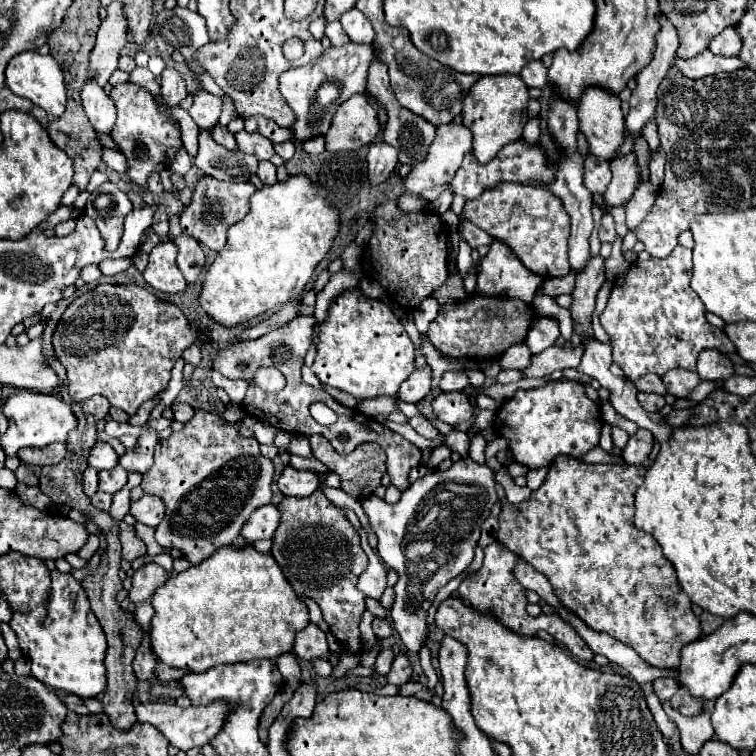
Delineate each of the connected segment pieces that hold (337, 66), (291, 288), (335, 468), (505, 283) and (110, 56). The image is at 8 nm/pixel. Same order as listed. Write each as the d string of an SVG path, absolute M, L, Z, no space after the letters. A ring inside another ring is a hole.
M349 41L347 45L341 47L329 47L323 51L323 55L319 59L315 59L313 63L307 63L303 67L295 67L289 69L285 73L281 73L279 77L279 89L283 93L283 97L287 99L289 107L295 111L297 115L297 123L291 125L291 131L295 135L297 141L307 141L315 135L325 135L325 131L331 125L331 117L337 111L337 107L349 99L355 93L365 93L365 81L367 81L367 67L371 63L373 57L373 47L371 45L363 45L363 43L353 43ZM323 83L333 83L339 89L339 97L323 107L317 103L317 89Z
M305 175L289 177L285 183L259 189L251 197L249 213L227 231L227 245L217 253L213 265L207 269L205 283L199 293L201 309L219 325L235 327L263 317L267 311L297 299L313 275L317 263L327 255L335 235L339 233L337 211L317 195Z
M311 435L309 437L311 441L311 449L313 449L313 457L319 459L323 465L327 465L333 473L337 473L341 477L341 483L343 483L343 491L349 493L351 497L355 499L367 499L369 495L373 495L373 491L381 485L381 479L383 475L387 473L385 469L385 455L383 455L383 449L377 445L377 443L361 443L357 445L351 453L347 455L341 455L333 449L333 445L323 439L323 435Z
M495 239L489 253L479 265L475 291L483 295L503 295L531 303L541 283L543 279L539 275L527 271L527 267L519 263L517 255L505 243Z
M111 3L111 7L107 7L107 19L103 19L97 31L97 45L89 57L89 77L95 79L97 85L105 85L117 69L119 51L127 45L127 33L121 3Z

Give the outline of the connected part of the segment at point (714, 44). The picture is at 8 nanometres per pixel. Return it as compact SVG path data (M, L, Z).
M731 25L731 27L725 27L719 35L715 35L715 39L711 39L711 53L715 55L723 55L723 57L735 57L739 55L743 47L743 39L739 37L737 29Z

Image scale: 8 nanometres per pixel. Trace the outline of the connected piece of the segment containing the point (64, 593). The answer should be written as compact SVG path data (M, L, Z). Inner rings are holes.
M51 571L51 591L47 601L27 613L15 611L9 625L17 633L23 655L29 657L31 675L35 679L57 691L77 695L79 699L95 699L105 691L105 635L89 607L83 587L71 573Z

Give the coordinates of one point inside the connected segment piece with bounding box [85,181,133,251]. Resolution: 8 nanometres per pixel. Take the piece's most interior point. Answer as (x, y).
(107, 206)

